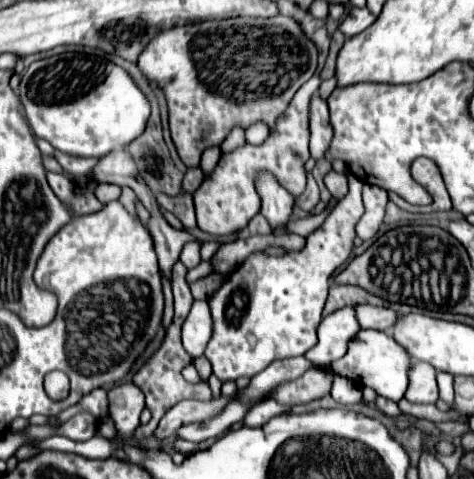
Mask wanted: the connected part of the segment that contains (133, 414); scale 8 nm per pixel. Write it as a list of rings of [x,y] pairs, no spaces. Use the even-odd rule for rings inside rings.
[[[120,384],[108,390],[108,414],[114,422],[120,422],[120,432],[132,436],[134,428],[140,424],[140,412],[144,410],[144,394],[132,384]]]

